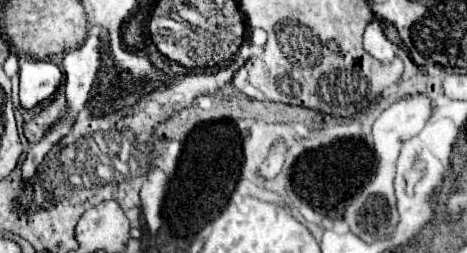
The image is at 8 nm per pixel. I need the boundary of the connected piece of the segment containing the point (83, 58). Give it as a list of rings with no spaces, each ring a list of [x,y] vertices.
[[[90,32],[90,34],[86,36],[86,40],[84,40],[78,48],[70,50],[70,52],[64,56],[62,68],[64,68],[64,74],[66,74],[66,82],[64,82],[66,112],[64,112],[62,118],[42,136],[40,142],[36,142],[36,144],[30,146],[26,158],[24,158],[24,162],[22,162],[22,176],[24,176],[24,178],[30,178],[30,174],[34,174],[34,170],[36,170],[38,164],[42,162],[44,154],[46,154],[54,144],[58,144],[64,136],[68,136],[68,132],[70,132],[70,128],[72,128],[72,124],[74,124],[78,112],[80,112],[80,110],[84,108],[84,104],[88,102],[92,84],[94,84],[94,80],[96,80],[96,76],[98,76],[98,68],[100,68],[100,50],[98,50],[98,48],[100,48],[100,40],[98,40],[98,36],[96,36],[94,32]]]

